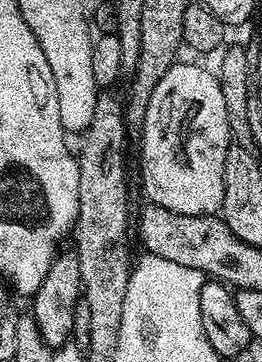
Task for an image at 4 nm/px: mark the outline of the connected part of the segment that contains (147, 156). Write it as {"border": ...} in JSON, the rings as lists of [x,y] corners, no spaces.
{"border":[[[178,61],[166,75],[156,84],[154,92],[151,93],[150,103],[147,106],[146,120],[141,130],[141,162],[145,165],[145,174],[149,182],[157,191],[154,192],[152,201],[163,208],[171,208],[171,212],[199,216],[200,214],[217,214],[221,208],[223,192],[225,191],[225,165],[227,164],[227,152],[231,145],[229,139],[229,124],[231,125],[231,109],[224,103],[223,92],[218,82],[218,75],[211,69],[204,70],[201,66],[192,66],[189,62]]]}

